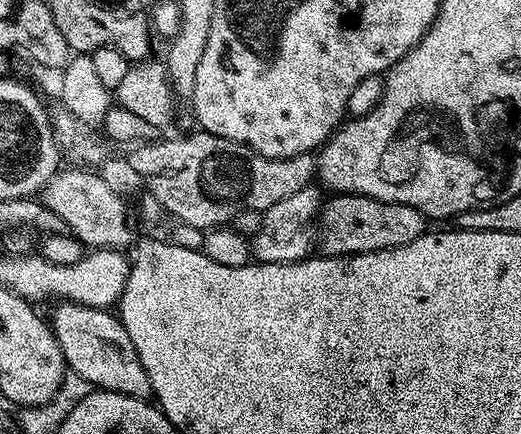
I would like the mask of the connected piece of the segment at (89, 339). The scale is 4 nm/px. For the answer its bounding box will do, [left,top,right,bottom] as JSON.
[50,301,152,399]

